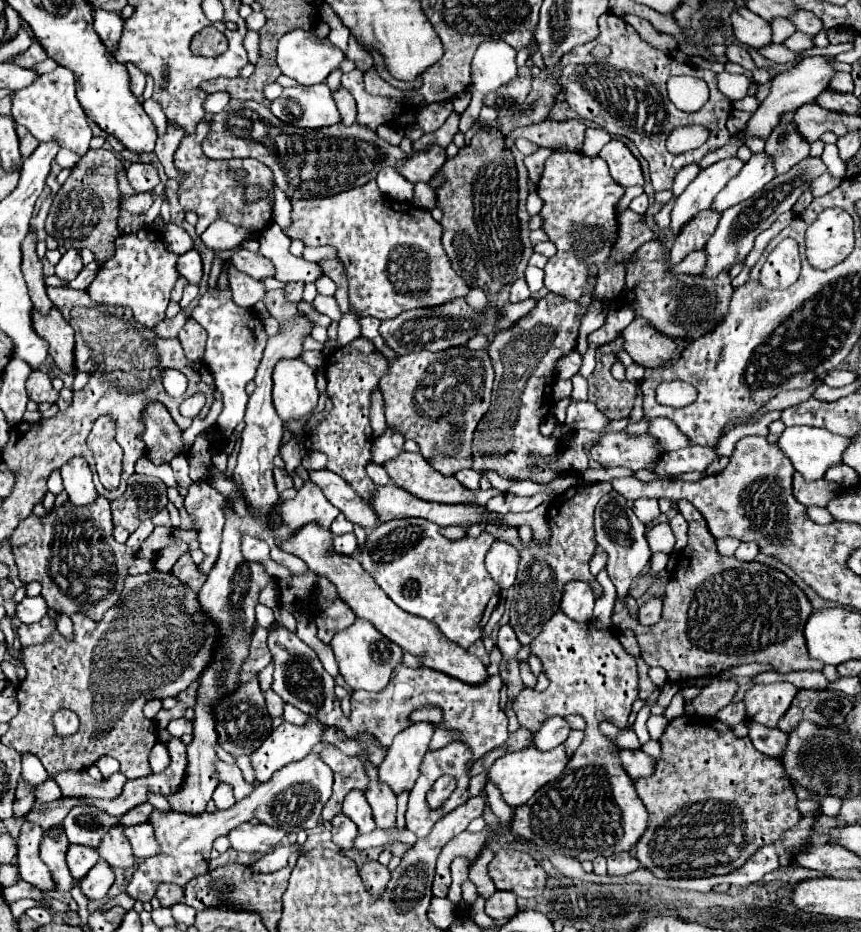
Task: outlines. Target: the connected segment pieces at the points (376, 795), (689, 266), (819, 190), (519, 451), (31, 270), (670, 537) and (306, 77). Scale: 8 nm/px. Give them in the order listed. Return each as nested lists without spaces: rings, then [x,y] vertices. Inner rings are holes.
[[[360,757],[366,765],[366,773],[370,777],[370,789],[366,793],[366,799],[374,811],[374,821],[378,825],[378,829],[390,829],[394,827],[394,821],[396,821],[396,795],[388,789],[388,785],[382,785],[378,781],[378,773],[376,773],[376,767],[366,759],[366,757]]]
[[[700,249],[700,251],[690,253],[682,263],[674,265],[672,273],[678,273],[678,275],[700,275],[704,265],[706,265],[706,255],[704,255],[704,249]]]
[[[826,171],[826,173],[822,173],[820,177],[816,177],[816,179],[812,181],[812,193],[814,193],[814,197],[826,195],[826,193],[830,193],[832,189],[836,189],[840,183],[842,183],[842,179],[836,179],[836,177],[832,177],[832,175]]]
[[[548,293],[544,299],[538,301],[530,315],[526,315],[518,325],[500,331],[490,343],[490,349],[486,353],[492,359],[496,379],[492,391],[492,405],[474,433],[474,471],[496,471],[504,479],[528,479],[534,483],[548,483],[558,477],[544,459],[558,453],[558,443],[540,433],[540,423],[550,415],[550,407],[554,403],[554,365],[560,357],[568,355],[576,347],[580,327],[580,319],[576,317],[576,313],[576,301],[566,301],[554,293]]]
[[[30,229],[30,233],[22,241],[22,273],[24,273],[24,279],[26,279],[34,307],[40,313],[48,313],[52,307],[52,301],[46,295],[42,261],[36,255],[36,233],[34,233],[34,229]]]
[[[658,521],[652,529],[648,529],[650,533],[646,533],[646,539],[650,537],[650,549],[652,553],[658,551],[672,551],[674,549],[674,533],[668,525],[668,521]]]
[[[294,29],[282,35],[278,41],[278,49],[276,49],[278,69],[282,71],[282,75],[298,81],[300,85],[322,83],[334,69],[338,69],[338,65],[344,59],[346,59],[344,53],[336,45],[332,45],[328,39],[320,39],[312,31],[302,31],[302,29]]]

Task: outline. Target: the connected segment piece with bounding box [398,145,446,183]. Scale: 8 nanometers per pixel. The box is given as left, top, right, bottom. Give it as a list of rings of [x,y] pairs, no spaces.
[[[432,145],[430,149],[410,157],[398,173],[410,183],[428,181],[434,175],[434,171],[444,165],[444,161],[446,161],[446,151],[438,145]]]

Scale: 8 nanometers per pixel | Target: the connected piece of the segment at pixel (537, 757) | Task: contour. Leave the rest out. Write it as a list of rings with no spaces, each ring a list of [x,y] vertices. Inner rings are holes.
[[[560,745],[552,751],[538,751],[534,747],[526,747],[522,751],[514,751],[514,753],[500,757],[486,773],[486,779],[490,783],[494,783],[500,789],[502,799],[512,809],[516,809],[518,805],[524,805],[542,785],[546,785],[548,781],[554,781],[558,775],[562,775],[566,763],[568,763],[568,757],[564,753],[564,745]]]

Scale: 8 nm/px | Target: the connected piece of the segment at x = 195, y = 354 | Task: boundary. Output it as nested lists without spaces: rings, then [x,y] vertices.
[[[192,317],[186,321],[182,331],[178,333],[178,341],[184,349],[184,355],[190,361],[202,361],[206,345],[206,331]]]

